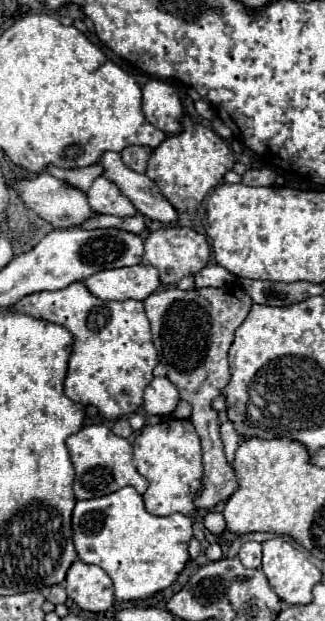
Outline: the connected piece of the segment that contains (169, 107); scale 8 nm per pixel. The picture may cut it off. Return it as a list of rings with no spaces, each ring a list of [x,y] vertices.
[[[151,78],[143,86],[143,112],[147,120],[167,134],[177,134],[183,130],[183,106],[177,90],[165,82]]]

